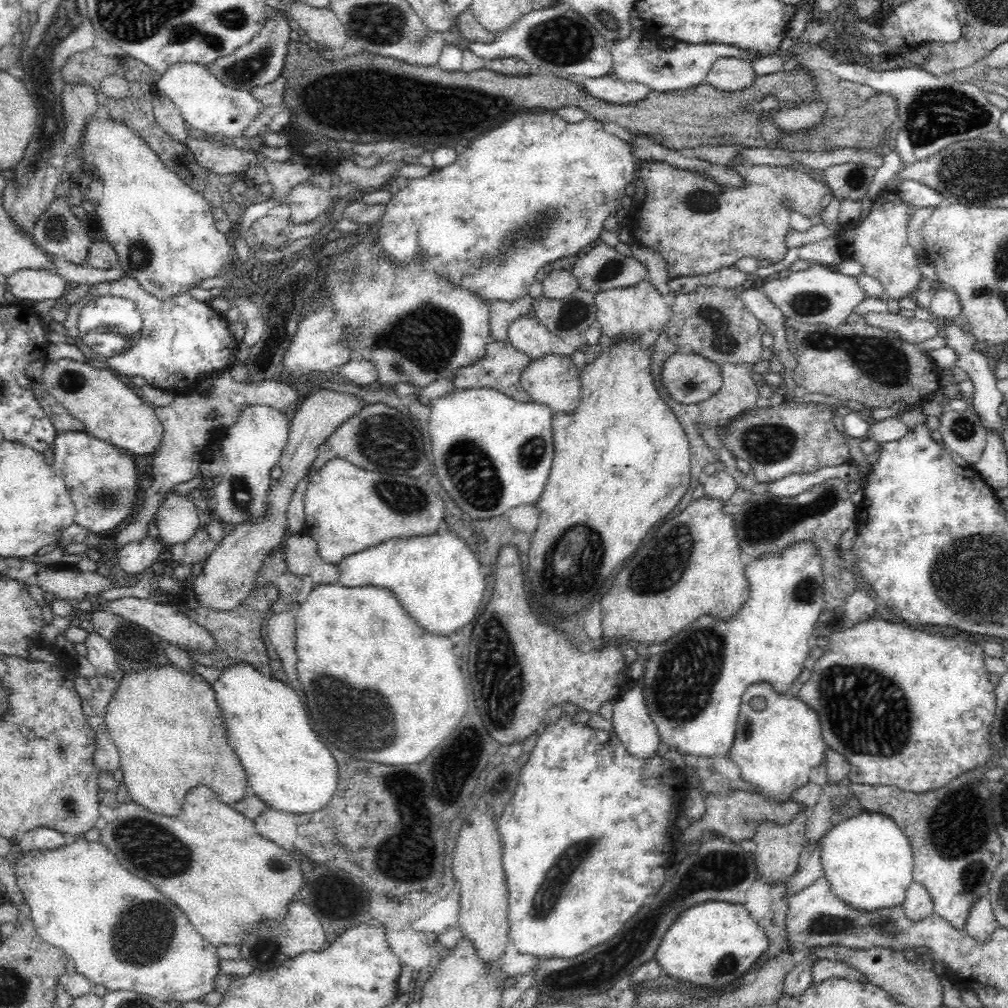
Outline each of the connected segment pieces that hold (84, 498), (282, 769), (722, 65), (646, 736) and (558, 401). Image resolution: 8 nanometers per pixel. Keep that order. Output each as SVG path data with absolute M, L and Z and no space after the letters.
M84 431L58 432L54 439L53 455L52 470L68 487L76 507L74 522L78 526L96 534L106 534L128 518L139 486L133 457Z
M232 663L224 667L218 680L211 684L216 694L216 704L222 713L228 744L240 759L247 776L247 784L254 795L276 811L306 814L326 809L334 796L338 769L326 743L309 723L300 697L287 684L274 677L265 676L250 663Z
M728 56L712 64L705 82L723 92L739 92L750 88L758 75L752 71L752 63Z
M642 680L627 693L622 693L613 703L613 730L624 745L626 752L636 760L650 760L658 752L660 737L656 725L649 717Z
M547 355L531 360L520 374L520 384L532 401L549 406L553 413L570 414L578 408L581 399L581 371L570 357Z

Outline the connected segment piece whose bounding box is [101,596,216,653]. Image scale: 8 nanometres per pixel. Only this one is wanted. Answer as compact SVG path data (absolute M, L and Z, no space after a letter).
M134 596L106 601L101 604L108 612L116 614L129 622L134 622L142 626L145 630L154 633L163 641L172 645L178 645L187 652L188 649L194 649L198 653L209 653L214 650L215 640L212 635L188 616L184 615L180 609L170 604L158 604L148 599L138 599Z

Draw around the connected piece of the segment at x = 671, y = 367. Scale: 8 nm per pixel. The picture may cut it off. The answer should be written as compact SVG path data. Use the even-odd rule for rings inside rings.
M691 353L672 354L660 376L667 393L684 405L708 400L723 383L720 366Z

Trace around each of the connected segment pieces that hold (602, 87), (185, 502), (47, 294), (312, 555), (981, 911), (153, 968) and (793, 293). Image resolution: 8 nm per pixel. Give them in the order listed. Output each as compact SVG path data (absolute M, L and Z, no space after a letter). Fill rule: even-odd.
M612 70L601 78L567 78L577 82L592 98L612 105L630 105L641 102L651 89L640 82L623 82Z
M168 491L161 500L157 518L159 536L165 545L185 543L201 525L198 521L198 506L195 499Z
M20 269L6 277L4 284L6 290L19 299L24 300L24 305L34 300L34 302L42 302L42 300L62 300L65 294L64 286L65 280L55 271L50 270L34 270L34 269Z
M293 533L285 544L286 565L292 575L300 579L310 576L315 586L339 583L337 566L322 561L317 542L308 535Z
M988 894L978 898L976 904L970 906L964 929L967 935L976 942L986 942L997 929L996 919Z
M78 839L71 845L62 845L61 847L52 850L31 850L27 853L17 850L10 857L11 863L14 867L14 876L16 877L16 884L22 891L25 898L25 903L30 907L31 917L38 931L38 934L50 945L59 948L67 958L72 958L77 972L82 973L95 984L102 984L110 992L114 991L134 991L135 993L147 994L148 996L160 999L164 1002L175 1001L177 1005L183 1002L190 1002L190 1000L197 1000L198 998L212 992L214 987L214 978L219 974L219 958L216 954L216 947L196 930L196 927L189 921L189 918L184 914L184 911L178 910L166 896L162 896L150 882L130 874L126 868L122 868L118 864L118 860L103 844L98 840Z
M813 262L808 268L776 275L768 279L763 293L778 307L784 319L798 323L825 324L838 328L846 322L847 316L864 300L864 291L858 285L856 277L832 271L827 265Z

